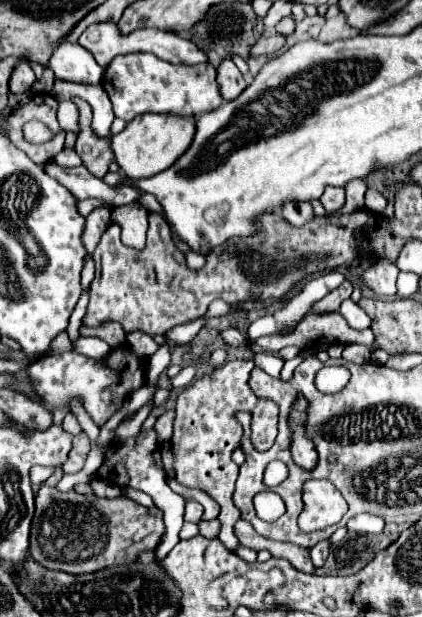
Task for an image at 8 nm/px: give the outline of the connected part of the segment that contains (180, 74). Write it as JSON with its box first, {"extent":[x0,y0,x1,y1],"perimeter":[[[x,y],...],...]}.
{"extent":[103,53,223,123],"perimeter":[[[131,53],[115,57],[105,69],[103,87],[113,103],[115,117],[121,117],[127,123],[143,113],[193,117],[223,105],[223,97],[219,93],[217,83],[217,71],[211,63],[191,67],[173,65],[155,57],[153,53]]]}

